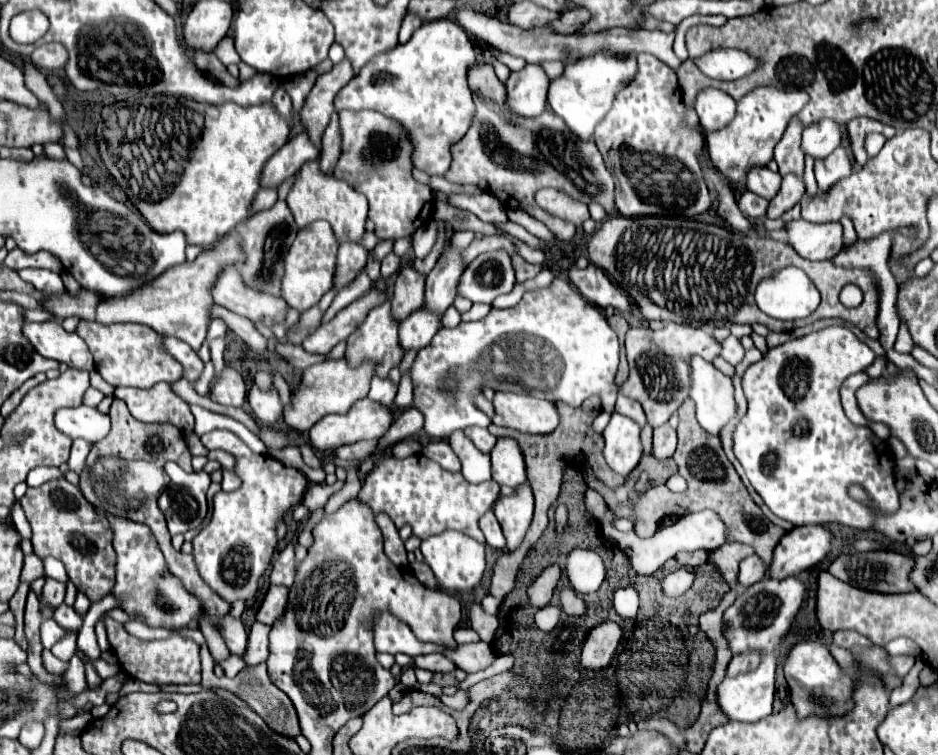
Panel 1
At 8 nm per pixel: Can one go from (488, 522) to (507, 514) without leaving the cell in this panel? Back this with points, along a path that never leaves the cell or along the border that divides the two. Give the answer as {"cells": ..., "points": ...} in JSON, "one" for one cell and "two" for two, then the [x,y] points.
{"cells":"two","points":[[493,510],[494,514],[496,515],[496,518],[498,519],[498,522],[500,523],[500,526],[502,527],[503,535],[506,539],[505,552]]}

